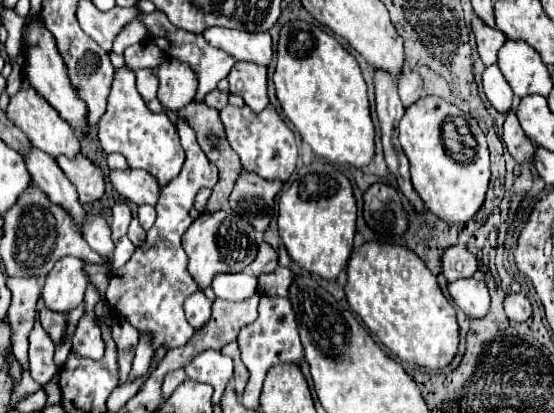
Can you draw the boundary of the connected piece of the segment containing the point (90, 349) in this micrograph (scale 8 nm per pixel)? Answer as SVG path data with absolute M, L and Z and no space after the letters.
M92 285L86 287L86 295L84 295L84 315L80 317L74 337L72 337L72 349L70 351L78 351L78 355L82 357L90 357L90 359L102 359L106 345L102 343L102 331L98 327L98 319L94 313L94 305L100 301L96 289Z

